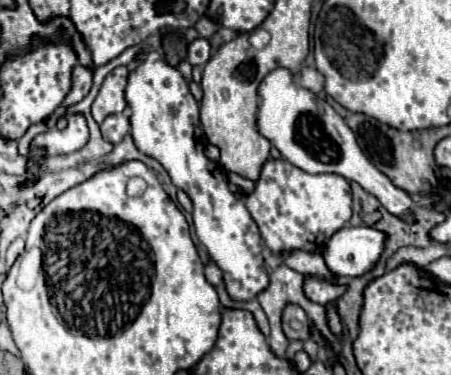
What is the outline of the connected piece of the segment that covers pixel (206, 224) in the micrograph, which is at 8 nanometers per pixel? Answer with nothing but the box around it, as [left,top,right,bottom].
[126,50,268,300]

